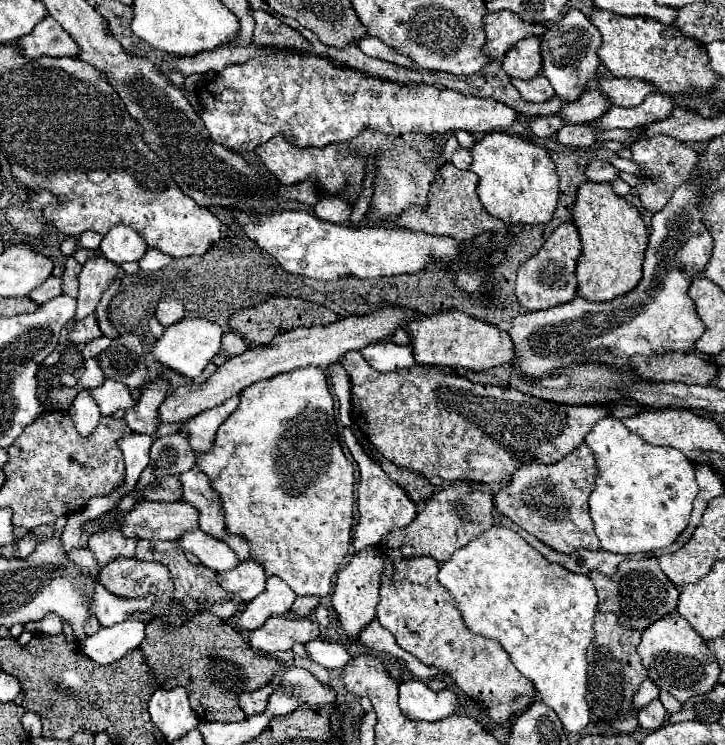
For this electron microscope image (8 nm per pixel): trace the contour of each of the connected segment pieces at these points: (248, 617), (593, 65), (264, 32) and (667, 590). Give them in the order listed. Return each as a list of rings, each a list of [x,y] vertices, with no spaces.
[[[272,576],[266,580],[266,588],[254,600],[246,602],[244,612],[238,618],[238,628],[256,630],[260,628],[270,616],[280,616],[290,612],[296,594],[288,588],[286,582]]]
[[[580,10],[566,12],[566,16],[558,22],[558,26],[546,30],[546,34],[542,36],[542,58],[544,58],[542,70],[550,80],[558,98],[562,98],[564,102],[576,102],[586,92],[586,84],[590,80],[596,80],[596,72],[600,66],[596,54],[598,46],[600,46],[600,32]]]
[[[254,10],[252,16],[256,20],[256,28],[254,28],[254,36],[252,36],[254,44],[274,46],[274,48],[292,48],[292,50],[300,50],[300,52],[310,50],[310,44],[296,30],[282,24],[272,14],[268,14],[264,10]]]
[[[642,558],[642,560],[624,560],[614,576],[604,576],[602,572],[592,570],[588,574],[598,592],[598,610],[614,612],[622,626],[642,632],[642,628],[650,626],[652,622],[664,618],[668,612],[676,610],[678,602],[678,588],[666,580],[658,558]]]

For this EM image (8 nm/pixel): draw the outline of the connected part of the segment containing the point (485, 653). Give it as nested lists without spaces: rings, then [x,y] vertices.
[[[384,544],[378,546],[378,552],[382,552],[382,556],[384,556],[384,570],[382,570],[382,578],[380,578],[380,602],[376,606],[376,620],[394,634],[396,642],[406,652],[414,654],[424,664],[444,668],[446,674],[454,680],[454,684],[460,690],[464,690],[468,696],[474,696],[474,700],[480,700],[480,704],[484,704],[484,708],[488,710],[490,718],[496,724],[504,724],[506,720],[510,720],[510,716],[522,714],[526,710],[526,704],[532,704],[534,696],[536,696],[532,682],[516,670],[510,656],[498,642],[482,638],[478,634],[472,634],[466,628],[454,600],[450,600],[450,592],[446,592],[446,588],[442,588],[442,584],[438,584],[436,574],[438,574],[440,564],[432,556],[406,558],[398,550],[386,548]]]

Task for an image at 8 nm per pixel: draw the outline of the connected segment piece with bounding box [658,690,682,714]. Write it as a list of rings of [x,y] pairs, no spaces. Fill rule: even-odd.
[[[660,690],[660,696],[658,696],[658,700],[664,704],[664,708],[672,714],[672,712],[678,712],[680,708],[682,708],[682,704],[670,694],[670,692],[666,692],[666,690]]]

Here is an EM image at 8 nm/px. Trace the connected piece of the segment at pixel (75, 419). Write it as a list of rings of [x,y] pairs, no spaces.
[[[88,390],[78,392],[78,396],[72,402],[68,414],[70,414],[72,424],[74,424],[74,428],[78,430],[80,436],[90,436],[90,432],[94,432],[94,428],[100,422],[100,416],[102,416],[98,404],[94,402],[94,398],[90,396]]]

